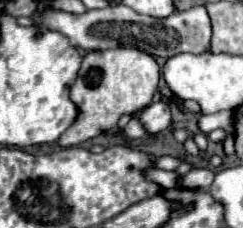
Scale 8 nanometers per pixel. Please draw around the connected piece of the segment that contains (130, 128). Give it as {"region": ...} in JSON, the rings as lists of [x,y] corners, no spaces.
{"region":[[[133,116],[133,120],[121,130],[121,128],[115,128],[113,132],[121,132],[121,134],[125,134],[127,138],[131,138],[131,140],[135,140],[135,138],[141,138],[143,134],[145,134],[145,130],[143,130],[143,126],[141,126],[141,122],[139,122],[139,118],[137,116]]]}

